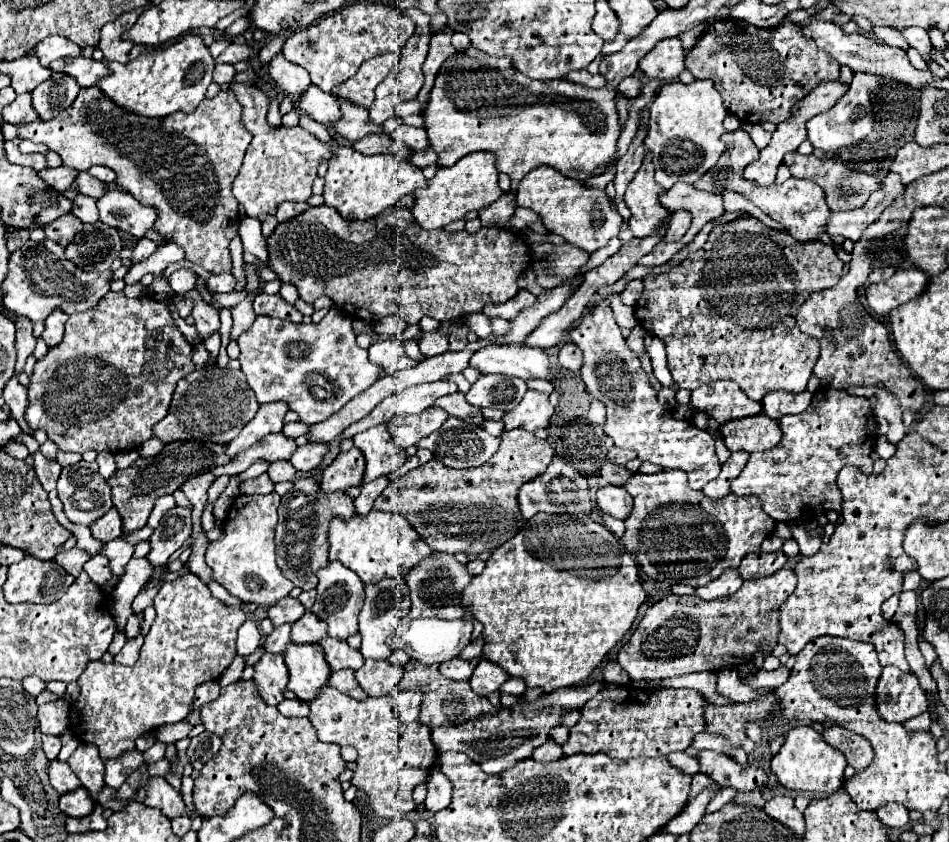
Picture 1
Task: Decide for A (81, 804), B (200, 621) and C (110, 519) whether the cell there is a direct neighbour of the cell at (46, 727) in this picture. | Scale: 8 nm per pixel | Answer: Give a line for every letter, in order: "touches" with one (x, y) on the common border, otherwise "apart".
A: apart
B: touches (69, 717)
C: apart

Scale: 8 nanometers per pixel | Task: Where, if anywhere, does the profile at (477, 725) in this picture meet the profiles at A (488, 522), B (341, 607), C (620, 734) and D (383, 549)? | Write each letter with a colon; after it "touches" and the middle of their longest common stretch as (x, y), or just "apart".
A: apart
B: apart
C: touches (593, 696)
D: apart

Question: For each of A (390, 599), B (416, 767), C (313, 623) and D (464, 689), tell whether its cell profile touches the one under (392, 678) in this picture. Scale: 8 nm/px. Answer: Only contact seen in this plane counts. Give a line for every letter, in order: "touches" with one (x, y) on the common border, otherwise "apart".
A: touches (377, 659)
B: touches (380, 696)
C: apart
D: touches (399, 680)

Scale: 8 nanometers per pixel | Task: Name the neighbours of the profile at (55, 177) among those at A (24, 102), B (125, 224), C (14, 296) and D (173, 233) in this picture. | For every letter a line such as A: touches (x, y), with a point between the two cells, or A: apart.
A: apart
B: apart
C: apart
D: touches (69, 167)

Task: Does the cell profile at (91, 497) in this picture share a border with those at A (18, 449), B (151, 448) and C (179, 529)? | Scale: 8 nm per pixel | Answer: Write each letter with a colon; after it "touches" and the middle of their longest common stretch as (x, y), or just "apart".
A: apart
B: apart
C: apart

